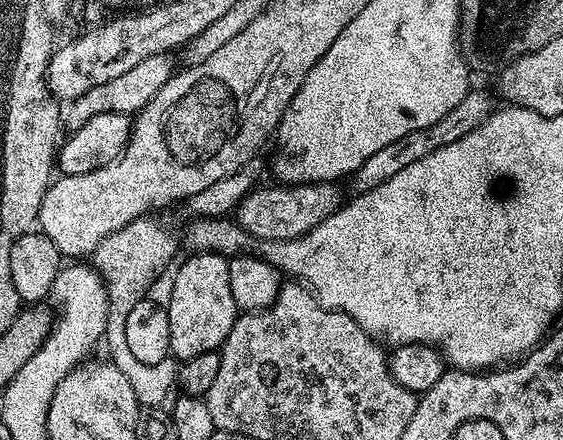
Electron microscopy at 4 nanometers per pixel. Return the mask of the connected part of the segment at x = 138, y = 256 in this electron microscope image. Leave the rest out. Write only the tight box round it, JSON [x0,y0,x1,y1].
[92,215,179,407]

